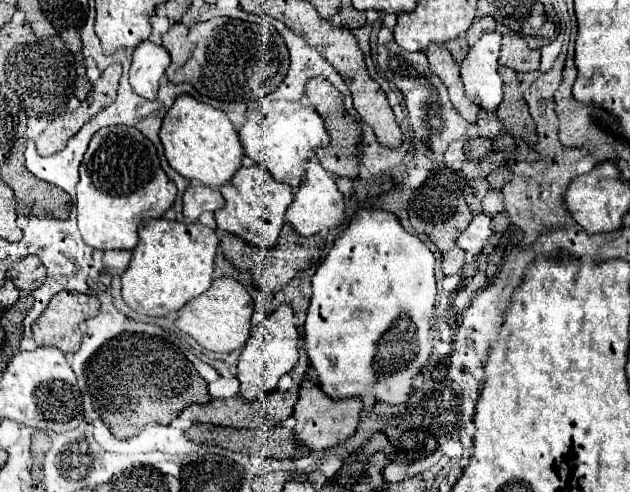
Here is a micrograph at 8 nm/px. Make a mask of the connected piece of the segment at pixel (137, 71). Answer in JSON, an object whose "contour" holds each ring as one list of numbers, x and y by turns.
{"contour":[[143,40,133,50,131,70,129,70,129,82,133,90,153,100,157,96,159,80,165,74,165,68,169,66,169,52,163,46,153,44,151,40]]}

